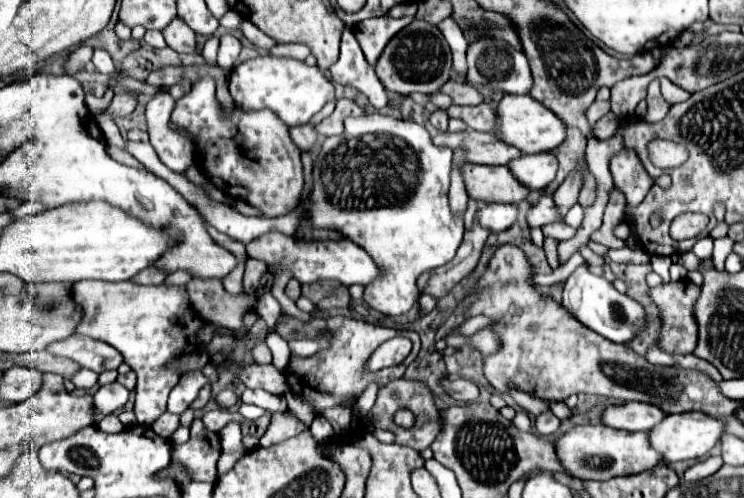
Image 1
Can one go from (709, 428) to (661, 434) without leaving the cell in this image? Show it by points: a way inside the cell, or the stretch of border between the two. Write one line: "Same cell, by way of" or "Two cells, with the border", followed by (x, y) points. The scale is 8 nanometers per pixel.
Same cell, by way of (685, 435)

